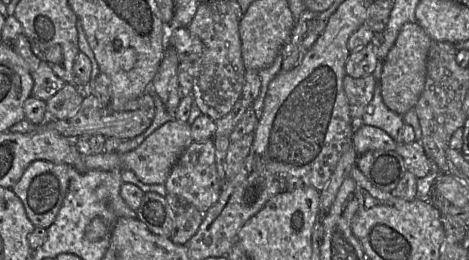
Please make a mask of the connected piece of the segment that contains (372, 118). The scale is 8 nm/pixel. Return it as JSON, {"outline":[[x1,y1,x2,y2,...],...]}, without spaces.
{"outline":[[376,81,372,101,359,122,382,129,397,141,399,130,405,123,403,116,390,110,383,102,380,81]]}

